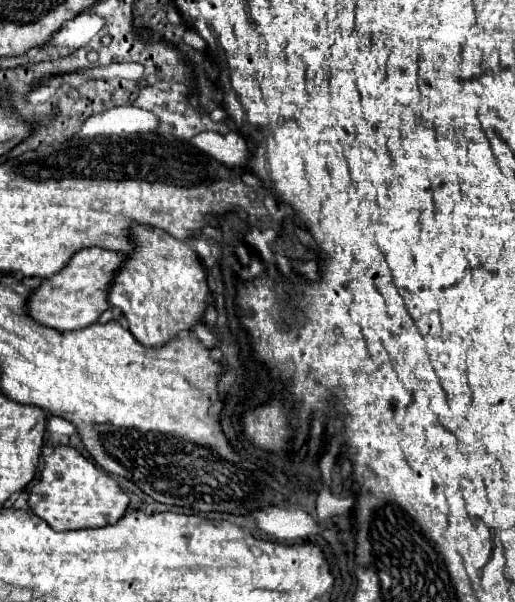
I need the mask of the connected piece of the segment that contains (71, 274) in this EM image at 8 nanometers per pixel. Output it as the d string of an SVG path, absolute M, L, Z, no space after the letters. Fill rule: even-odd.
M104 248L78 250L60 272L42 280L42 284L30 294L26 302L26 314L38 324L56 330L78 330L94 324L98 316L110 308L106 294L114 272L122 266L122 260L124 256L120 252Z

